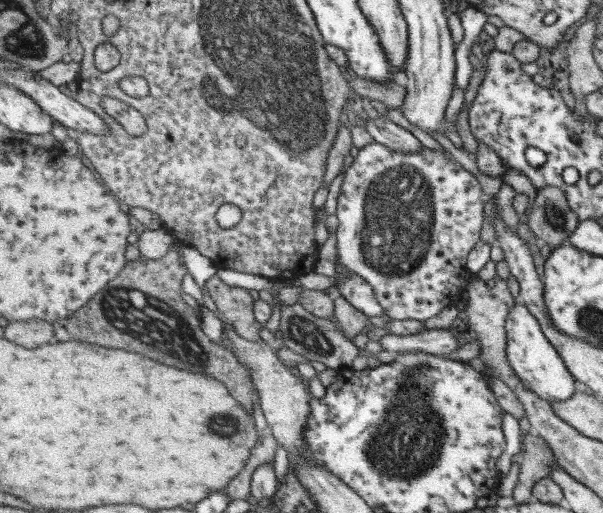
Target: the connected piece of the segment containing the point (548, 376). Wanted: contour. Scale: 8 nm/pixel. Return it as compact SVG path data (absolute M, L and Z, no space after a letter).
M515 300L508 311L508 366L516 378L522 380L525 390L532 392L546 403L567 401L576 392L573 376L564 366L559 352L552 346L551 341L544 336L538 320L523 303Z

